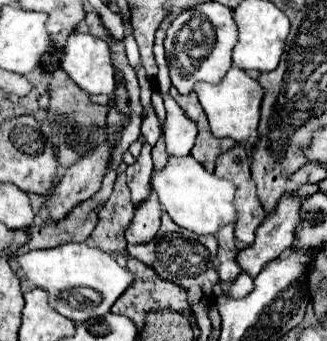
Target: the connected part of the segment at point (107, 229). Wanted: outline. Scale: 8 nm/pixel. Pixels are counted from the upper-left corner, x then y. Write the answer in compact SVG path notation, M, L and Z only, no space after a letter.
M119 173L115 181L113 195L99 209L99 223L93 231L93 243L105 251L125 251L127 241L123 237L125 229L133 219L133 201L127 189L125 173Z

